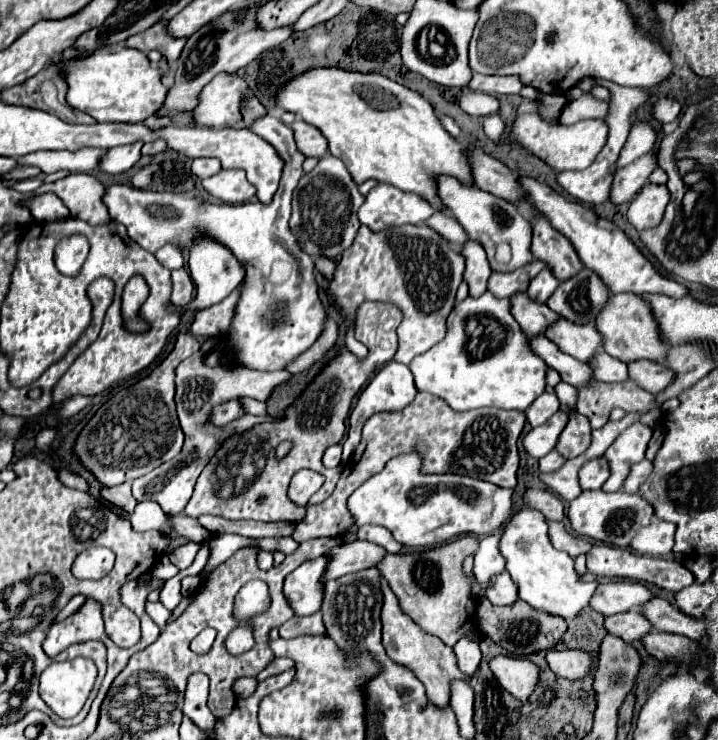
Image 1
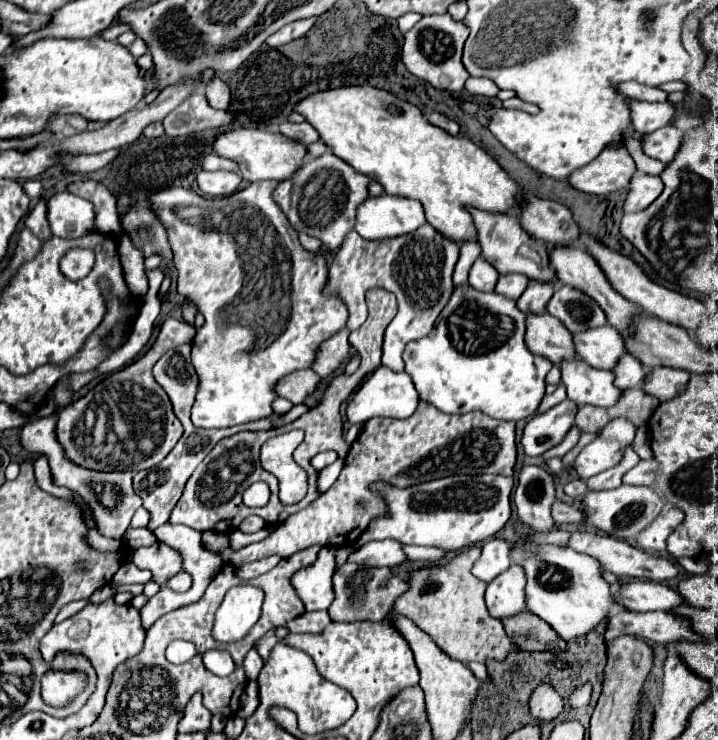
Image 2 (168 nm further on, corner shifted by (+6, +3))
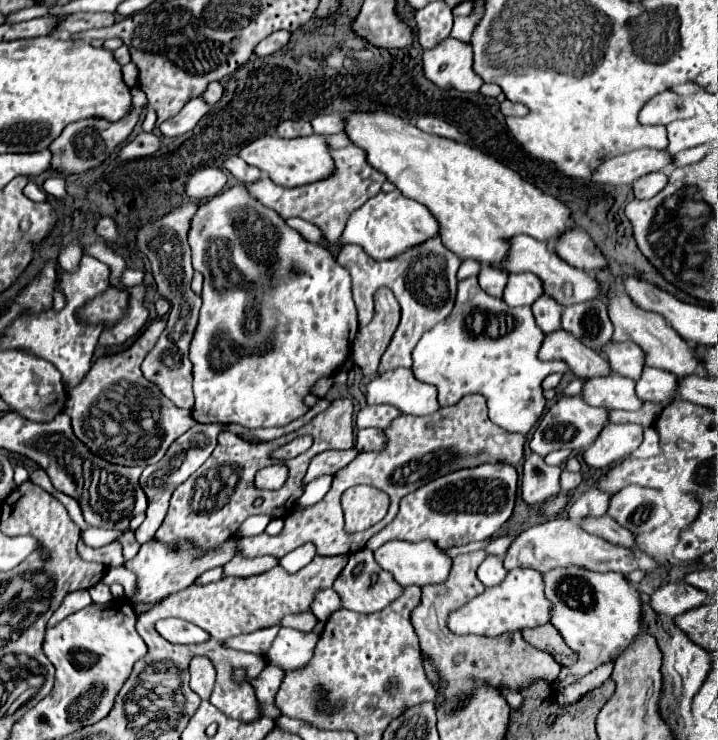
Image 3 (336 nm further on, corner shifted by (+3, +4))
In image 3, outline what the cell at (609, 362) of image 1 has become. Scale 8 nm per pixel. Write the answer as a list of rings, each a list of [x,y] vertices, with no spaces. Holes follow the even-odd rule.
[[[644,368],[642,378],[636,382],[638,398],[646,402],[660,402],[662,408],[678,400],[676,388],[678,388],[678,378],[672,372],[658,368]]]

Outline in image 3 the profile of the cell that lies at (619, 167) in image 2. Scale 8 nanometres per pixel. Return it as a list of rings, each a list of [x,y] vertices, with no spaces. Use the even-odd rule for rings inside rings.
[[[640,148],[616,158],[610,158],[600,166],[600,170],[594,172],[592,180],[600,184],[632,184],[644,174],[658,172],[658,170],[670,170],[672,156],[666,150],[652,150],[652,148]]]

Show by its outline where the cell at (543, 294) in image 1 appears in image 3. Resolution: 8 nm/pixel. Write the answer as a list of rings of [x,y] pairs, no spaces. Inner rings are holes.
[[[546,294],[532,304],[532,312],[534,312],[536,324],[540,326],[540,330],[542,330],[544,334],[552,334],[552,332],[560,330],[562,310],[564,310],[564,308],[562,308],[554,298],[548,298]]]

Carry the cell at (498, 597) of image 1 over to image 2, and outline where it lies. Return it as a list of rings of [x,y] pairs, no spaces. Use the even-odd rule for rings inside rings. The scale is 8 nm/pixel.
[[[511,565],[505,573],[497,575],[489,585],[487,585],[487,591],[485,591],[485,603],[487,603],[487,609],[491,613],[491,617],[495,619],[505,619],[505,617],[511,617],[511,615],[517,615],[521,611],[525,611],[525,573],[519,565]]]

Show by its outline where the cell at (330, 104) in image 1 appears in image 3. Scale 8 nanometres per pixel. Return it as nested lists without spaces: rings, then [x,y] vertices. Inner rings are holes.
[[[384,110],[344,116],[348,120],[346,134],[356,146],[364,148],[368,162],[386,174],[404,196],[422,202],[440,218],[444,246],[462,260],[498,266],[510,252],[510,238],[528,234],[542,242],[554,242],[574,228],[570,210],[558,198],[544,194],[522,180],[518,172],[476,148],[426,134]]]

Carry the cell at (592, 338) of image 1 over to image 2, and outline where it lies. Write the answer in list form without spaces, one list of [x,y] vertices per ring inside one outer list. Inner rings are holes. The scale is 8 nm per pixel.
[[[595,327],[593,331],[581,331],[581,335],[573,335],[573,343],[577,347],[577,355],[585,363],[597,369],[613,369],[617,359],[625,355],[623,339],[615,327]]]

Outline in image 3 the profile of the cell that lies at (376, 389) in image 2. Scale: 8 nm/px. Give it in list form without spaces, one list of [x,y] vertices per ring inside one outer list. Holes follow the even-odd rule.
[[[396,368],[388,370],[368,384],[368,404],[392,404],[402,414],[428,416],[440,410],[436,386],[420,382],[412,370]]]

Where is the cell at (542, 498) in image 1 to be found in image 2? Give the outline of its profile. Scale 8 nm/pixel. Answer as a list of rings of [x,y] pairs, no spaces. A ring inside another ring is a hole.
[[[555,501],[553,507],[551,507],[551,517],[555,523],[583,523],[583,511],[581,509],[575,509],[563,501]]]

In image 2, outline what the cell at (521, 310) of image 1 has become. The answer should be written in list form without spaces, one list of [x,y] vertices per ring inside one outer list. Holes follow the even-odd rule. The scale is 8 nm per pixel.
[[[527,315],[527,333],[525,343],[529,351],[547,357],[553,365],[559,365],[563,359],[575,359],[575,349],[571,333],[557,321],[553,315]]]

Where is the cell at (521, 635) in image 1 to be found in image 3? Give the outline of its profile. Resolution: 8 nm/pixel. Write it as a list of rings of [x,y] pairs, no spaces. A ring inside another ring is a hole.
[[[552,624],[532,628],[532,630],[522,630],[522,636],[526,638],[528,644],[552,654],[552,658],[560,666],[572,666],[576,662],[576,652],[568,648],[564,638],[560,638],[560,632]]]

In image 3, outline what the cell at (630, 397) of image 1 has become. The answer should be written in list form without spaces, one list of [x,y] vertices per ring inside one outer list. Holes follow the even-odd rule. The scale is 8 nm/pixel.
[[[644,402],[644,406],[636,412],[620,412],[620,410],[612,410],[610,414],[610,422],[636,422],[642,426],[650,426],[656,422],[656,418],[660,416],[662,406],[660,404],[652,404],[652,402]]]

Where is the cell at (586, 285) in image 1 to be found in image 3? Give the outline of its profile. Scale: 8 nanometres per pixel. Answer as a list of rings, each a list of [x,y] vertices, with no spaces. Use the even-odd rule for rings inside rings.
[[[604,302],[566,306],[562,314],[562,328],[596,352],[600,352],[600,348],[612,338],[612,322]]]

